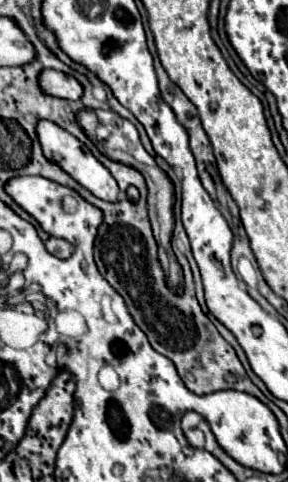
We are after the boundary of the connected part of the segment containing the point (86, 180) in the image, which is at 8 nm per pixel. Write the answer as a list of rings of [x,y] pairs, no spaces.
[[[39,120],[39,124],[35,126],[35,132],[39,136],[43,156],[47,156],[47,160],[51,160],[53,164],[59,164],[59,168],[63,168],[63,172],[67,172],[73,180],[77,180],[93,196],[97,196],[97,198],[101,198],[105,202],[119,200],[119,188],[117,188],[115,178],[109,174],[109,170],[91,152],[85,150],[85,146],[75,136],[71,136],[67,130],[59,128],[57,124],[53,124],[49,120]]]

